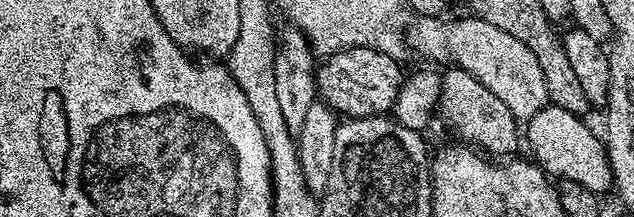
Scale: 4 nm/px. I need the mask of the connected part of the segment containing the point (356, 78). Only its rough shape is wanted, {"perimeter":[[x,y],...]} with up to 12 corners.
{"perimeter":[[372,47],[318,64],[318,98],[360,119],[394,108],[405,71]]}

